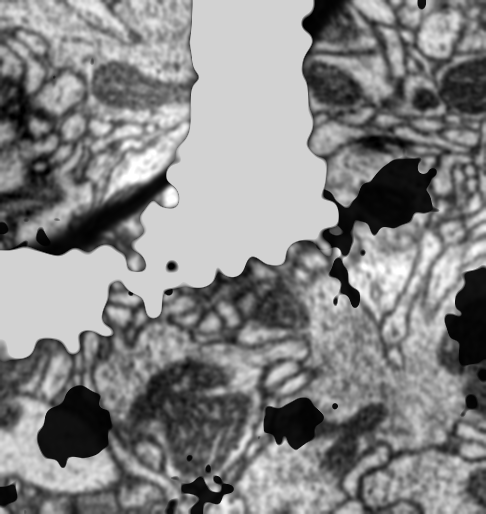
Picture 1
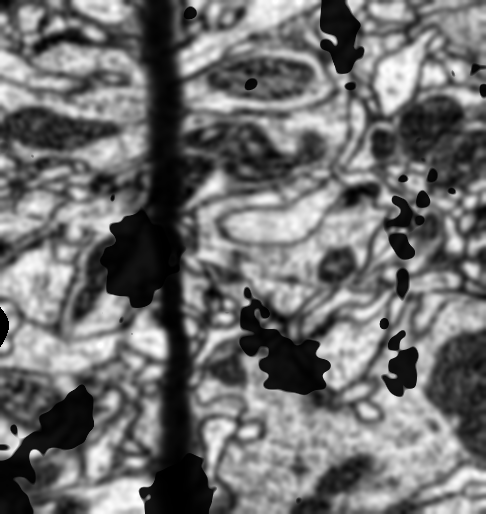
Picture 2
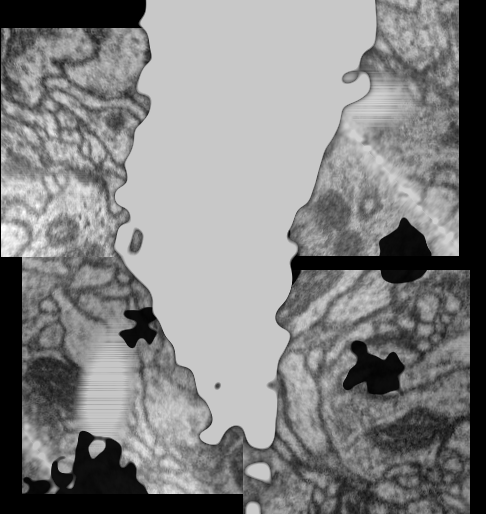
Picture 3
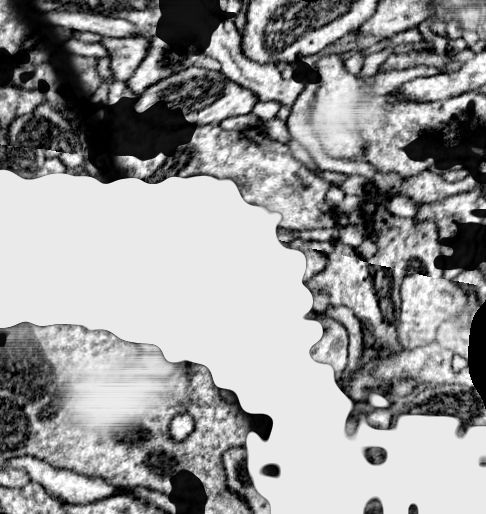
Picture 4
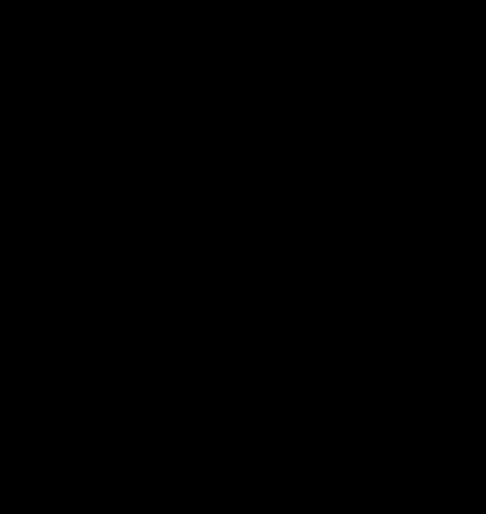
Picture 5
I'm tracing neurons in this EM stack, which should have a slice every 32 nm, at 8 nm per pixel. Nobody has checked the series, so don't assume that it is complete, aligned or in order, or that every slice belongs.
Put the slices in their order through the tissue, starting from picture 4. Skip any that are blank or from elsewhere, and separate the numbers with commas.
4, 3, 2, 1

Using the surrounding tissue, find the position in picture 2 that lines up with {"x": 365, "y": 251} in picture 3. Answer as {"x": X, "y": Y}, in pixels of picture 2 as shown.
{"x": 288, "y": 511}

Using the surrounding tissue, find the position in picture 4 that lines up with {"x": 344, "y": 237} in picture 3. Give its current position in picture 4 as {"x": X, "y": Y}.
{"x": 157, "y": 457}

